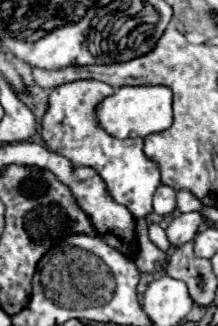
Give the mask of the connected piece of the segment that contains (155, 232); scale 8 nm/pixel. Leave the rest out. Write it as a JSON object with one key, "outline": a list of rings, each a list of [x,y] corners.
{"outline":[[[152,224],[152,226],[148,228],[148,236],[150,236],[150,240],[152,240],[162,252],[166,252],[166,250],[170,248],[170,242],[168,242],[168,238],[166,238],[166,232],[164,232],[158,224]]]}

